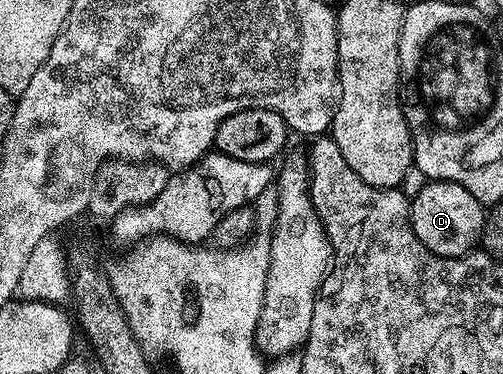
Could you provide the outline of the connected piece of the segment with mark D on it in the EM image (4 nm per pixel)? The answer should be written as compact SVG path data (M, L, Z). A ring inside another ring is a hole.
M428 181L422 191L418 191L418 195L411 198L410 208L414 235L418 235L425 247L434 251L434 255L463 257L465 253L473 252L479 246L486 209L478 203L478 199L474 199L474 195L470 195L470 191L466 191L466 187L453 181Z

